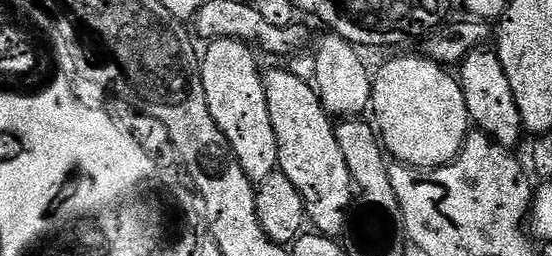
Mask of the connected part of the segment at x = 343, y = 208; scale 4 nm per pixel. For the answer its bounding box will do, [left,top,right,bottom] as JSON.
[264,68,356,239]

